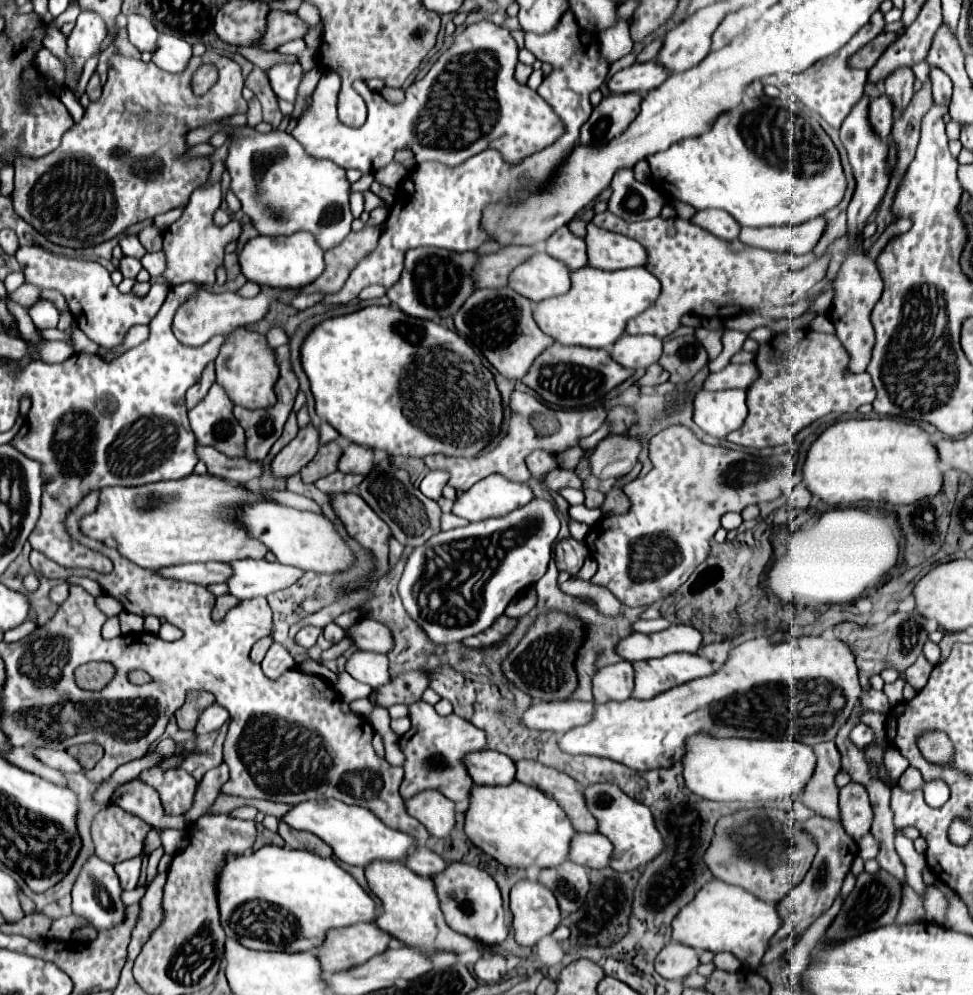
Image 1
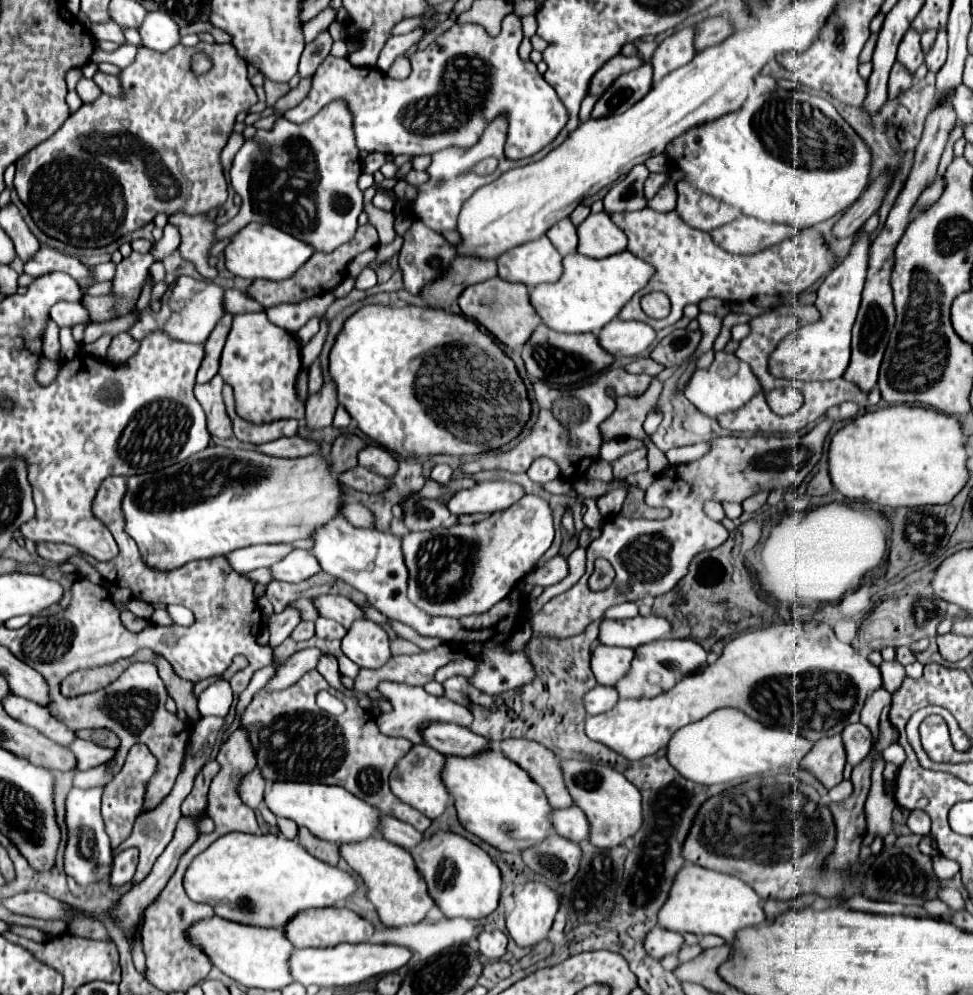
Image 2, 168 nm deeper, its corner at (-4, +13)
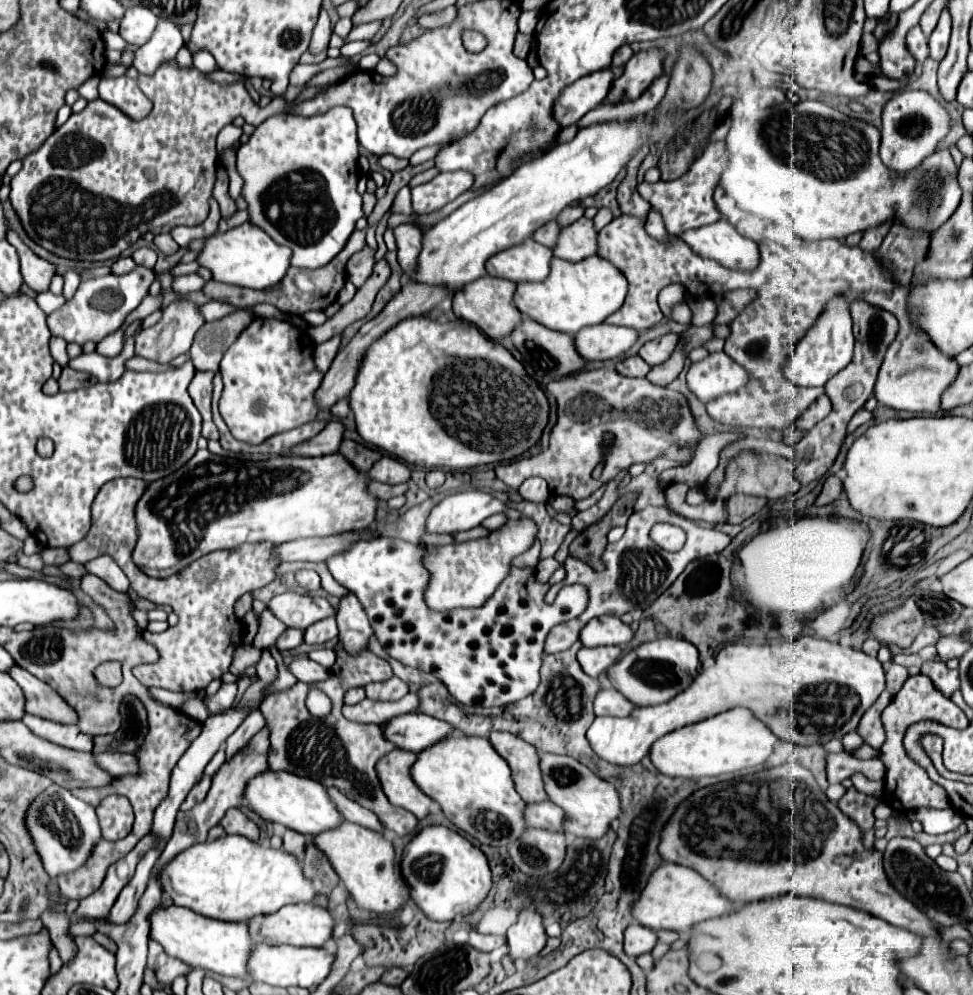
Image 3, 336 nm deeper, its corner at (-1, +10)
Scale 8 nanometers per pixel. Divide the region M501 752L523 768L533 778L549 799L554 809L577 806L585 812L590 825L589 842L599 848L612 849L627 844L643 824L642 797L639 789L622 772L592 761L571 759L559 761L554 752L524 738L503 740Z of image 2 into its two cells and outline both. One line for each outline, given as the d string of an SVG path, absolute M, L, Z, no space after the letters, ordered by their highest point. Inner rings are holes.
M524 738L503 740L498 747L541 786L554 809L574 805L562 775L562 761L549 748Z
M562 761L562 775L574 805L585 812L590 825L589 842L612 849L627 844L643 824L642 797L639 789L622 772L592 761Z

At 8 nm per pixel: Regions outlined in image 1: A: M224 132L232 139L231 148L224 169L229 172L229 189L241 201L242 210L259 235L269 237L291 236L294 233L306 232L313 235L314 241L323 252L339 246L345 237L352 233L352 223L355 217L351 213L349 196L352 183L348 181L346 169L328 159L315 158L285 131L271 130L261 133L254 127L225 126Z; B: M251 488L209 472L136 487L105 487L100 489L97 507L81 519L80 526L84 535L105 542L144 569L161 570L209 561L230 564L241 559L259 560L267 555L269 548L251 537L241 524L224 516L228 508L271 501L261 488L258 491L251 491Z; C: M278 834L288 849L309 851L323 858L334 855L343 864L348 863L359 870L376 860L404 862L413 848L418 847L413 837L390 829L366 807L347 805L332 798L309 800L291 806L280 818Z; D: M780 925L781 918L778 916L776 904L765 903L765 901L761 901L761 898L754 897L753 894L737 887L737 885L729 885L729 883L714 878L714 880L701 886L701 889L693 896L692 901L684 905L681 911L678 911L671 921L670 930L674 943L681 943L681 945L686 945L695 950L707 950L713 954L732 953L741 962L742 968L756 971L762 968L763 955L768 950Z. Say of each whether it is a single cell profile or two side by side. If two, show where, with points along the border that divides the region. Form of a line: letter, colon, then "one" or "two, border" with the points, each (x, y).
A: one
B: one
C: two, border (280, 821), (282, 820), (293, 828), (311, 832), (318, 836), (333, 854)
D: one

